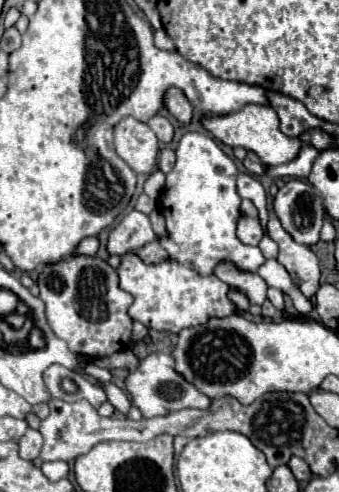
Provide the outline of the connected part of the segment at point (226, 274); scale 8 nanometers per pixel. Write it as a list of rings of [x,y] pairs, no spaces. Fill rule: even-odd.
[[[228,261],[216,263],[214,275],[220,281],[228,283],[230,287],[240,289],[250,299],[250,303],[256,303],[256,305],[264,303],[268,285],[266,285],[266,281],[260,275],[256,275],[252,271],[240,271],[238,267],[232,267],[232,263],[228,263]]]

